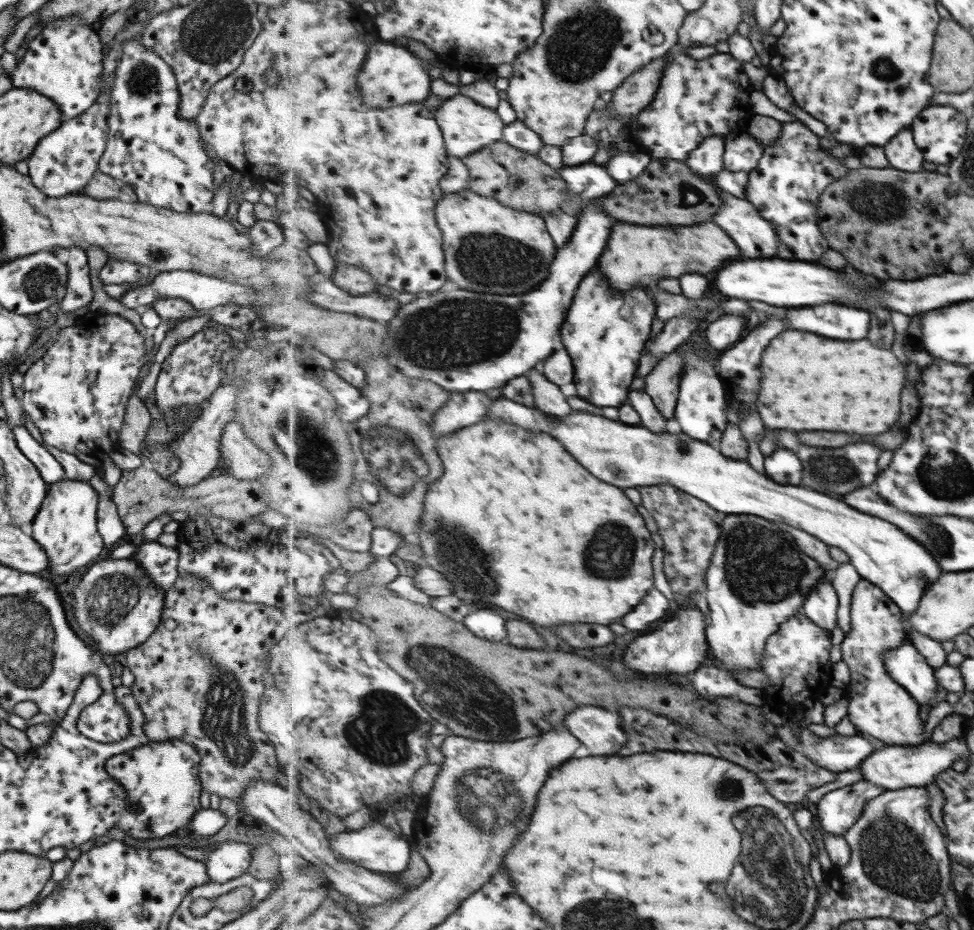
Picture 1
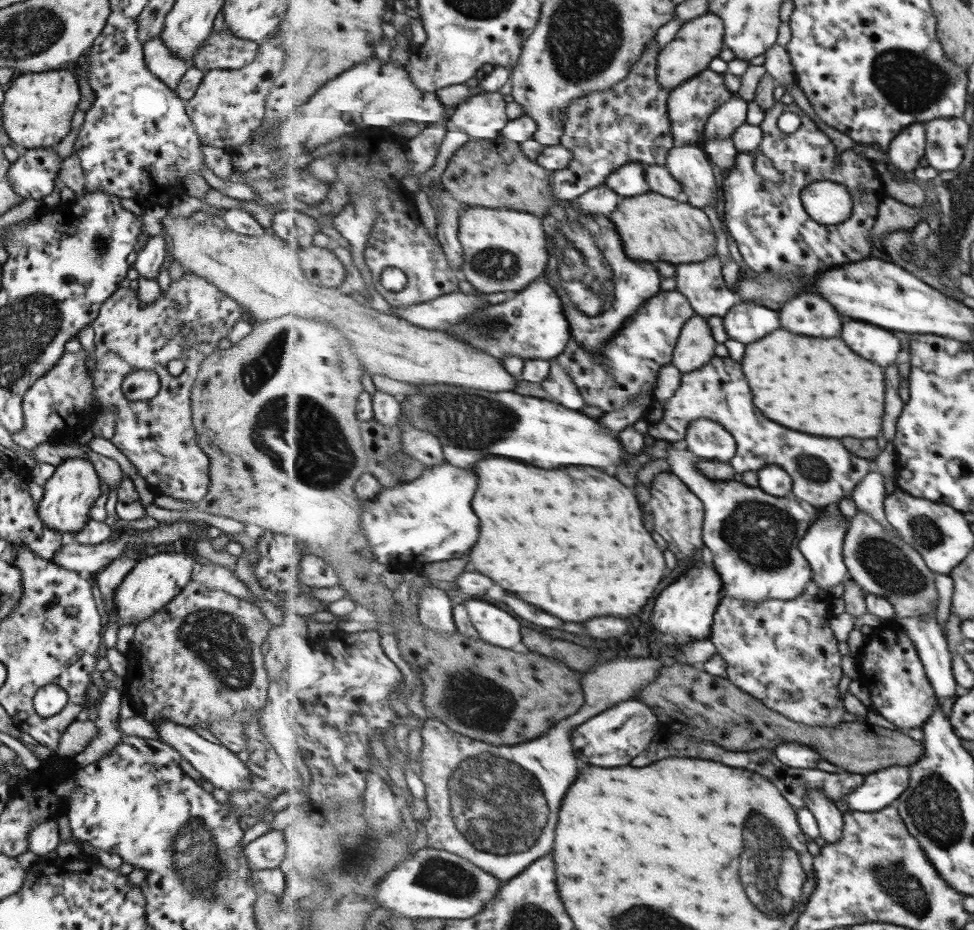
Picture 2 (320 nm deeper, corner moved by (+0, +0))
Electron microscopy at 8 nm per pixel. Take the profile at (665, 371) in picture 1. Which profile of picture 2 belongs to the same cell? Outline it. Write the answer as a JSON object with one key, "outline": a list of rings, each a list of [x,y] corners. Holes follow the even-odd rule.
{"outline":[[[696,314],[683,327],[672,364],[682,374],[699,371],[714,358],[717,342],[708,317]]]}

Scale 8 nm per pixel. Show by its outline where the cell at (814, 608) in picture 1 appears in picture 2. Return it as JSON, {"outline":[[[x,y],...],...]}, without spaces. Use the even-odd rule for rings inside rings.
{"outline":[[[837,504],[834,507],[828,506],[827,509],[833,509],[834,515],[823,515],[822,519],[814,521],[813,526],[799,543],[801,552],[807,557],[812,567],[814,582],[819,584],[819,588],[825,592],[829,592],[832,586],[843,584],[843,578],[850,574],[844,560],[844,544],[850,522],[841,510],[838,510]]]}

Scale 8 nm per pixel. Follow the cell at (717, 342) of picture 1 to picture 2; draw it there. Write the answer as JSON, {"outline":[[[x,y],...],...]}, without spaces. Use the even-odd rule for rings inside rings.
{"outline":[[[743,302],[737,306],[733,306],[733,308],[729,310],[729,314],[724,316],[724,323],[730,338],[741,340],[743,344],[757,342],[757,340],[765,338],[767,334],[775,332],[775,330],[781,326],[779,312],[777,312],[777,310],[771,310],[771,308],[767,308],[767,306],[759,306],[759,304],[753,304],[753,302]]]}

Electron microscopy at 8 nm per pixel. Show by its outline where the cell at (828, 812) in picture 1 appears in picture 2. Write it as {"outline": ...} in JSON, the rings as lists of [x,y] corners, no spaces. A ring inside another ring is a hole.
{"outline":[[[903,765],[882,768],[866,775],[863,786],[846,795],[850,810],[877,812],[897,803],[910,786],[910,767]]]}

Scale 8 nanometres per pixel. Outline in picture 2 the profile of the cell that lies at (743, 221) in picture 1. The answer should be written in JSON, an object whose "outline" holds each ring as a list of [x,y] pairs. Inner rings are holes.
{"outline":[[[688,144],[687,146],[673,147],[667,160],[666,168],[671,174],[683,183],[686,199],[697,208],[705,208],[707,204],[714,203],[715,208],[720,212],[722,209],[721,185],[715,182],[715,172],[713,164],[704,150],[697,145]]]}

